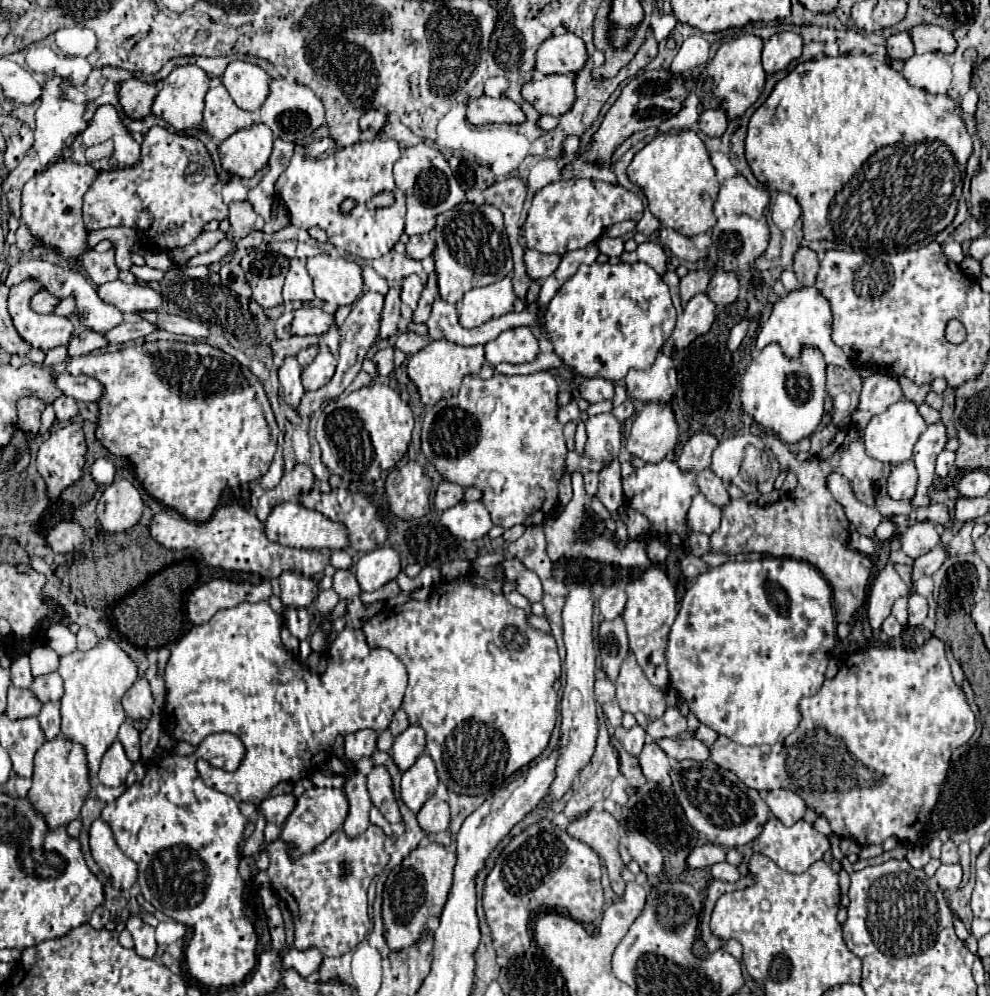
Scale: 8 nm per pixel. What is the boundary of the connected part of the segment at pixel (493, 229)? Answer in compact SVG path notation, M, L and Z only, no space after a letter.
M465 201L441 213L437 217L433 235L435 235L433 259L435 259L439 297L451 305L457 305L465 291L501 281L513 271L513 259L509 239L503 227L503 215L497 207L489 203L475 205Z

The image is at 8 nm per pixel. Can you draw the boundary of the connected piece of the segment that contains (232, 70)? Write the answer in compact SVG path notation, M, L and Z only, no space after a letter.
M233 61L227 65L221 83L233 97L235 105L245 111L255 111L269 95L271 77L257 65L247 61Z

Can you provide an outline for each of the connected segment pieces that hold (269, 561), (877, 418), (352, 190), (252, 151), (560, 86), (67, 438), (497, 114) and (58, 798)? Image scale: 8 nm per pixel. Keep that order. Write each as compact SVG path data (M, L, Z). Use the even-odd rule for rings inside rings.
M225 505L215 509L209 521L189 521L181 515L181 519L169 511L161 511L153 515L151 527L149 527L153 539L169 549L187 549L199 551L203 559L219 569L225 571L245 571L245 573L259 573L263 579L279 577L281 571L299 569L305 575L317 575L323 573L325 565L329 563L329 555L323 555L321 551L303 551L303 549L291 549L279 543L269 543L265 537L263 523L255 517L252 509L243 509L239 505Z
M901 399L901 401L893 403L893 405L889 405L883 413L873 415L869 419L869 423L865 427L865 435L863 435L867 455L877 459L877 461L883 461L883 463L891 463L891 465L903 463L905 459L911 459L913 445L919 439L919 435L925 431L925 427L927 427L927 423L919 415L917 405L913 401Z
M381 137L343 147L327 159L311 159L307 157L305 147L297 145L287 169L279 175L275 183L275 193L281 195L281 201L289 211L291 225L301 229L317 225L327 231L329 243L333 243L335 247L355 257L379 259L395 247L403 233L405 195L397 189L393 179L393 165L399 157L401 153L397 141ZM383 189L393 191L395 203L387 209L369 211L365 203ZM345 199L355 201L355 207L349 213L341 211L341 203Z
M255 123L249 129L239 129L219 145L219 157L225 171L239 177L253 177L255 171L267 165L273 147L273 137L265 123Z
M545 75L525 83L521 93L525 101L529 101L539 113L559 117L573 107L575 85L571 75Z
M71 423L43 441L37 453L37 471L47 483L51 501L81 477L85 465L85 437L81 423Z
M481 95L467 103L467 119L473 125L481 123L523 123L525 115L517 103L507 97L491 99Z
M63 735L45 741L35 755L33 787L27 797L33 803L33 807L37 807L37 811L45 815L49 827L69 825L73 819L77 819L89 793L91 793L91 781L89 781L85 747Z

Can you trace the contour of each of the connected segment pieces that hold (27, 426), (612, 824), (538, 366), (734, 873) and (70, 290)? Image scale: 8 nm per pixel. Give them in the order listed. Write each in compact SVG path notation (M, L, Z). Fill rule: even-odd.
M33 395L19 399L17 401L19 429L23 429L27 433L37 433L39 431L39 417L41 417L43 409L45 409L45 403Z
M593 807L585 815L575 817L569 823L567 833L591 845L599 853L599 857L607 867L611 889L615 891L615 895L621 897L625 891L625 881L621 879L623 861L617 853L617 845L621 839L621 825L615 821L615 817L601 807Z
M541 351L537 359L531 363L521 363L521 365L511 365L511 363L501 363L499 373L503 375L531 375L537 371L547 371L547 369L557 369L563 365L563 359L555 351Z
M727 861L725 863L715 863L713 867L711 867L711 875L715 877L715 879L723 879L723 881L731 881L731 883L735 883L741 875L739 875L739 869L737 867L733 867L733 865L729 865Z
M21 259L21 261L17 261L15 265L11 265L5 283L11 287L11 285L21 283L21 281L27 279L27 277L37 279L49 293L57 295L59 299L65 299L65 297L69 297L69 295L75 297L79 319L81 319L81 323L83 323L87 329L93 329L93 331L99 331L99 333L107 333L107 331L111 331L113 327L121 325L123 319L125 319L125 315L123 315L117 307L105 303L105 301L97 295L94 283L91 279L87 279L87 277L81 273L81 269L77 269L77 267L63 267L63 265L57 265L57 263L49 263L49 261L45 261L45 259Z

